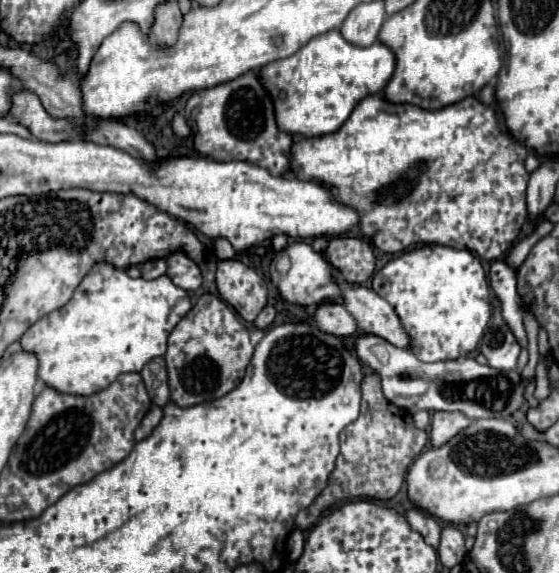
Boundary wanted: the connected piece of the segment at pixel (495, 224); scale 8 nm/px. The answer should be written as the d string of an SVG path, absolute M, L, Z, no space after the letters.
M367 95L365 99L359 101L359 105L353 109L351 117L345 121L345 125L329 135L321 135L321 137L313 137L313 139L301 139L295 141L293 145L293 173L299 175L303 181L315 181L319 185L329 185L329 189L333 189L333 193L337 193L337 197L341 197L341 201L349 201L349 205L357 205L357 209L361 209L361 233L363 237L367 237L375 249L383 251L383 253L401 253L409 247L415 247L419 243L437 243L437 245L449 245L455 249L469 249L473 255L487 259L487 261L497 261L503 259L509 249L515 245L519 231L523 227L523 223L527 221L527 201L525 201L525 189L527 189L527 181L529 181L529 173L525 169L525 157L527 157L529 149L515 141L511 135L507 135L505 131L501 131L499 121L497 121L497 113L493 109L493 105L483 105L477 97L465 97L453 105L435 109L435 111L427 111L409 103L389 103L383 95Z

